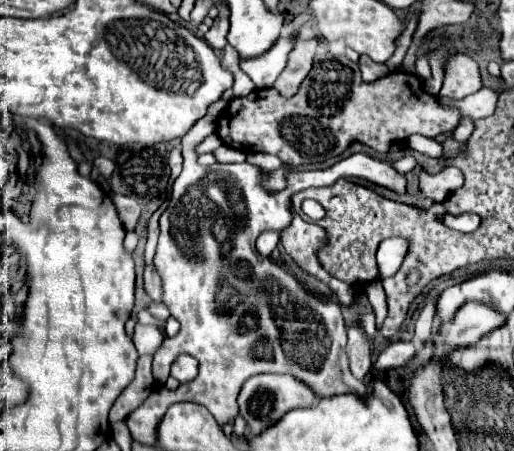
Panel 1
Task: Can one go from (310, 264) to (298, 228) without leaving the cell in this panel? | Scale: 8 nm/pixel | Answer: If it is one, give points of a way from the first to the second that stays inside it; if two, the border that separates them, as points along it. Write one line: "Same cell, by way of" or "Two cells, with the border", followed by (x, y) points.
Same cell, by way of (302, 246)

